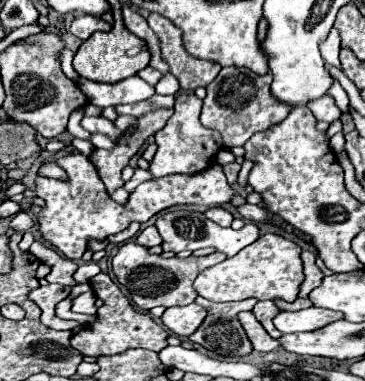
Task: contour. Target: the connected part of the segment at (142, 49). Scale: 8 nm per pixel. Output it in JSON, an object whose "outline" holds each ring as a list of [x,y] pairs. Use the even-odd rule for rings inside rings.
{"outline":[[[122,16],[116,18],[110,32],[96,32],[92,34],[76,52],[74,56],[74,70],[88,80],[94,82],[120,82],[128,76],[138,74],[150,62],[150,50],[144,40],[132,36],[132,32],[124,26]]]}

